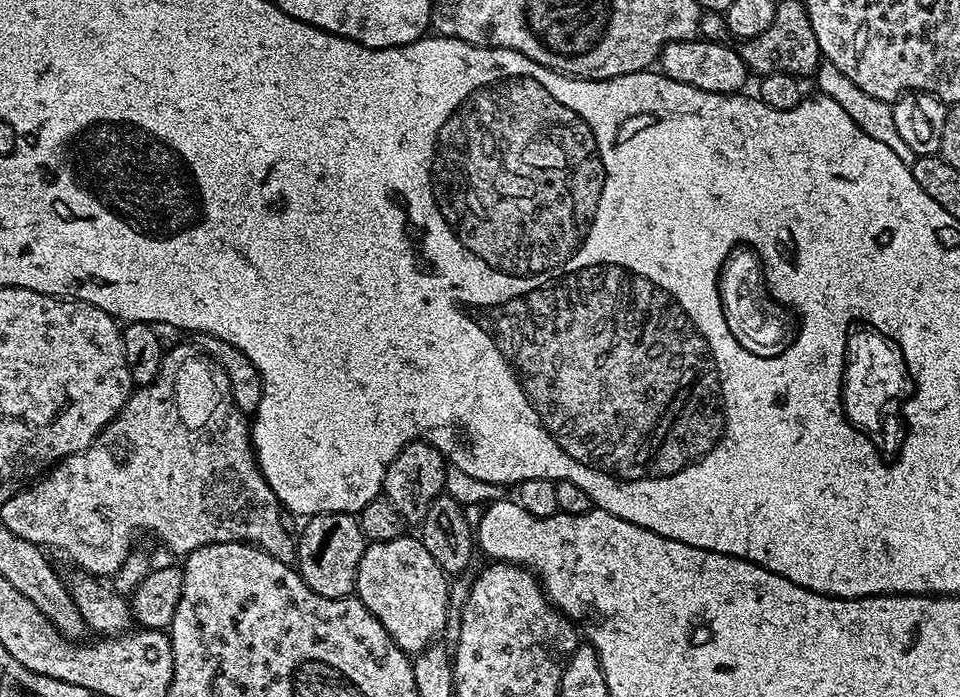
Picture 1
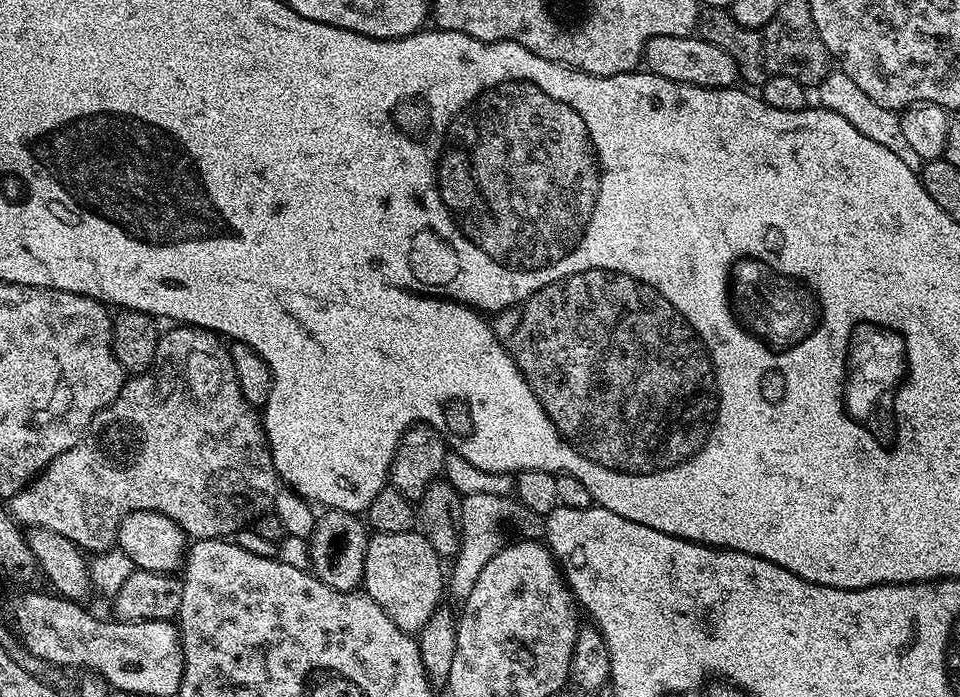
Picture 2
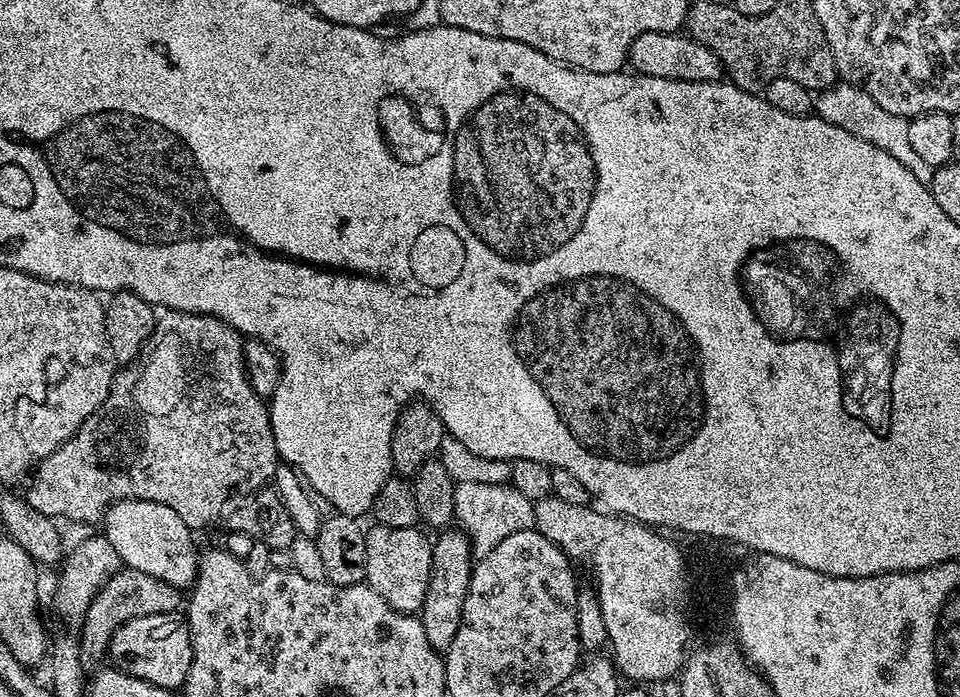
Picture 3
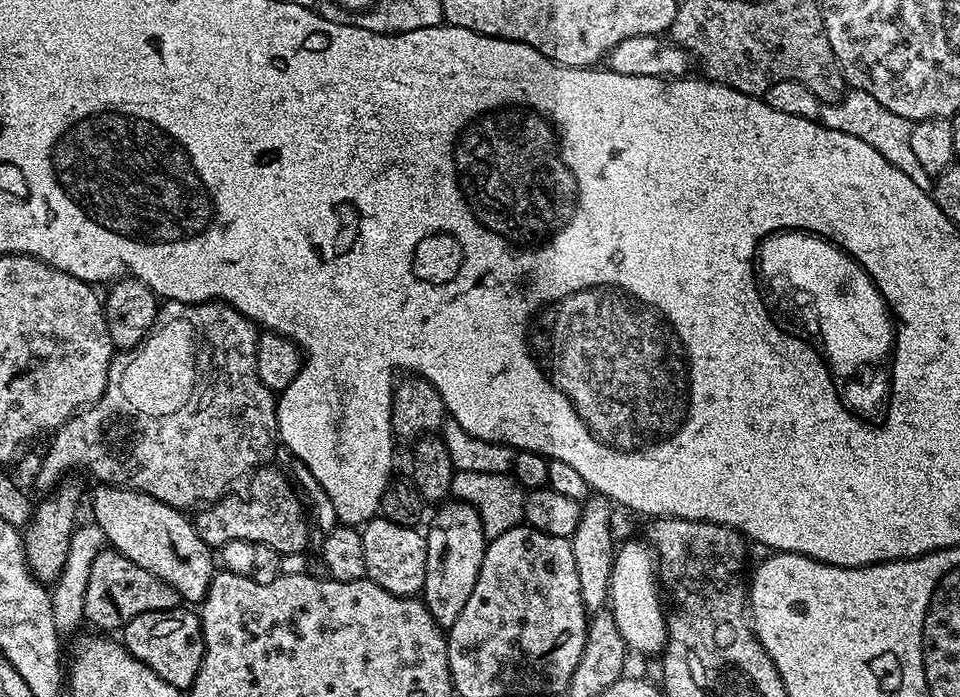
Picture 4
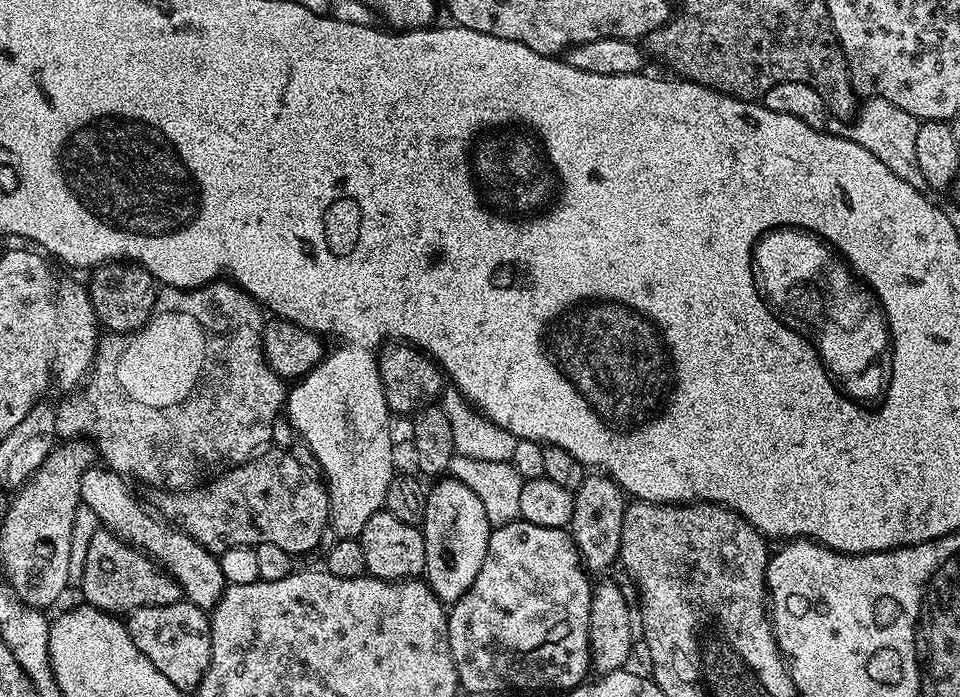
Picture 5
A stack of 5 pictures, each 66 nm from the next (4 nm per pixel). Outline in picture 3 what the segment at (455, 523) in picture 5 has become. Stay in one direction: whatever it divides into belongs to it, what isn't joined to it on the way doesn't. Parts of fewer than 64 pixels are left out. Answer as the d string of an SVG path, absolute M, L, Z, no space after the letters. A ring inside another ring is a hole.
M444 530L435 537L432 545L432 573L430 586L426 590L424 605L420 607L419 618L422 630L426 630L426 638L430 646L438 653L447 653L450 642L454 642L454 634L458 634L458 626L462 626L462 606L466 602L466 594L470 586L474 557L467 533L463 530Z

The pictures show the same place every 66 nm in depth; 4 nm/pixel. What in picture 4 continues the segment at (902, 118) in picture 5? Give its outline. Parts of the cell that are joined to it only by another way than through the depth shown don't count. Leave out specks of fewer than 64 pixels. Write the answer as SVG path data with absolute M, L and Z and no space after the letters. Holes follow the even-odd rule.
M851 89L836 104L821 105L819 123L826 125L829 131L846 133L849 139L861 141L865 147L878 150L880 156L886 158L888 164L894 166L905 179L911 181L913 187L921 192L931 191L933 177L926 174L926 170L923 169L914 155L914 150L910 147L911 121L902 118L900 114L891 113L870 94Z

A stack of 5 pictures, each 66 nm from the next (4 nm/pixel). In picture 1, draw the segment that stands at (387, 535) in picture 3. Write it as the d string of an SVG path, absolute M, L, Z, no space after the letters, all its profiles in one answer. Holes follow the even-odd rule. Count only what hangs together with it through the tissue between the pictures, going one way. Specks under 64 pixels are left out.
M405 534L390 542L369 543L362 554L362 562L358 562L358 578L355 595L382 622L386 634L394 638L401 650L409 654L417 654L428 647L443 633L447 620L449 577L434 562L430 550L415 535Z

